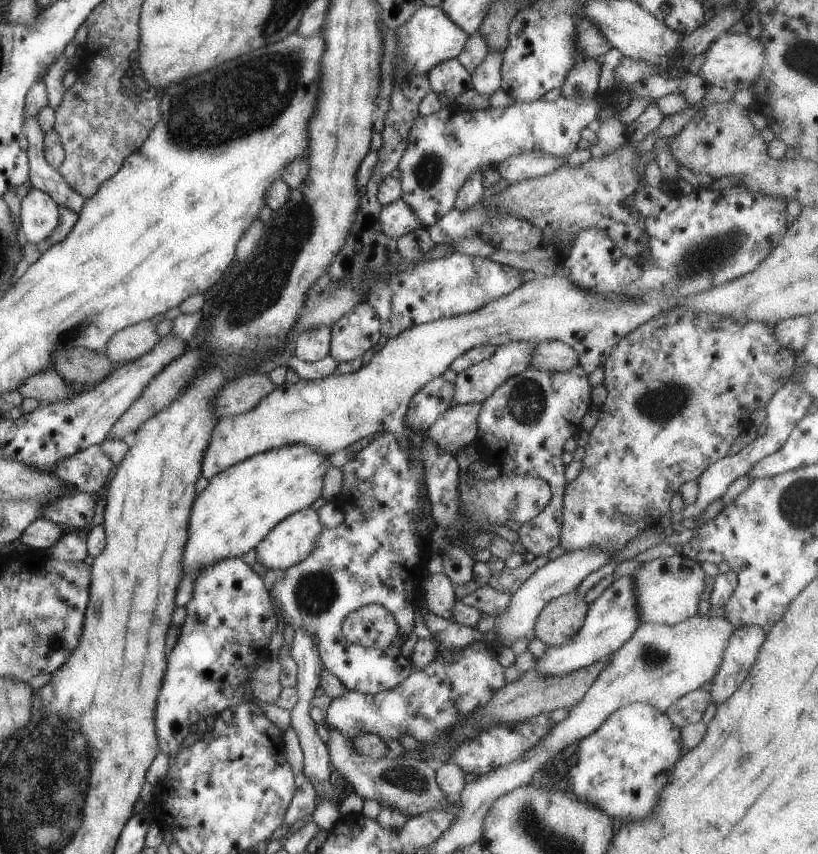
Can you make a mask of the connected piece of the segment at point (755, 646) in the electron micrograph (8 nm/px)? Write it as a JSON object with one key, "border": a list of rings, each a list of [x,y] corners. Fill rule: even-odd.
{"border":[[[742,626],[735,629],[726,642],[725,650],[722,654],[722,661],[716,673],[712,676],[713,684],[710,687],[709,694],[711,695],[712,703],[717,705],[726,698],[729,698],[737,690],[737,687],[747,676],[747,671],[755,662],[758,650],[765,640],[767,630],[760,626]]]}

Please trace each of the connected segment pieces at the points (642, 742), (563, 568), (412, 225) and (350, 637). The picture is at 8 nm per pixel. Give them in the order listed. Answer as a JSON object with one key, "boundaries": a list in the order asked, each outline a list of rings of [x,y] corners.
{"boundaries":[[[[629,703],[614,710],[599,725],[597,730],[578,741],[575,751],[577,762],[566,772],[566,790],[578,799],[590,802],[604,810],[615,821],[615,830],[621,820],[639,820],[645,818],[659,800],[659,790],[665,786],[671,768],[680,757],[680,729],[664,714],[664,711],[645,703]]],[[[587,547],[586,549],[572,550],[571,552],[565,551],[560,556],[547,561],[543,566],[535,570],[511,594],[505,612],[494,617],[496,635],[502,644],[509,647],[516,638],[532,639],[534,637],[533,627],[535,619],[545,604],[559,595],[573,591],[587,574],[609,562],[614,552],[601,550],[597,547]]],[[[403,199],[394,200],[382,206],[378,219],[382,232],[393,240],[421,227],[415,213],[410,206],[405,204]]],[[[381,605],[360,606],[346,614],[341,623],[343,640],[348,643],[361,643],[367,648],[387,649],[399,647],[405,641],[398,633],[396,622]]]]}

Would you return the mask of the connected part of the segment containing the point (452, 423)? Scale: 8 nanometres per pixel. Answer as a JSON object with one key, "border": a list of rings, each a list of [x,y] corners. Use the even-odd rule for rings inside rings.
{"border":[[[480,402],[453,403],[426,430],[426,436],[438,446],[438,449],[455,454],[457,450],[475,440],[476,418],[481,405]]]}

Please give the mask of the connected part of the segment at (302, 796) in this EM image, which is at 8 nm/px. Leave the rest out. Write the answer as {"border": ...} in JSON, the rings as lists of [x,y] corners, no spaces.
{"border":[[[301,772],[294,776],[295,790],[285,811],[283,822],[288,830],[292,830],[301,818],[311,814],[315,808],[316,795],[309,779]]]}

